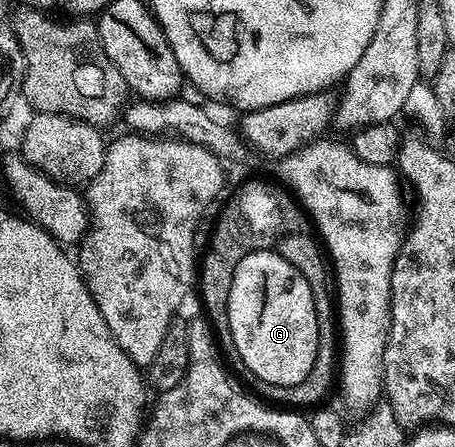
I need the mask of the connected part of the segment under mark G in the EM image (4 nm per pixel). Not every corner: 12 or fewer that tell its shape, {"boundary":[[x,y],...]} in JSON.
{"boundary":[[272,249],[246,255],[230,335],[265,386],[318,355],[310,283]]}

